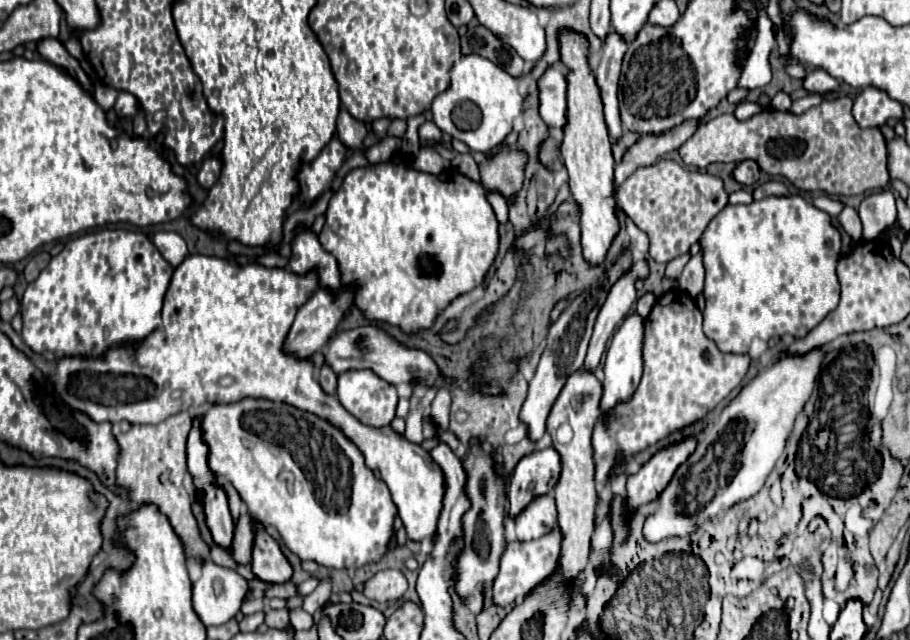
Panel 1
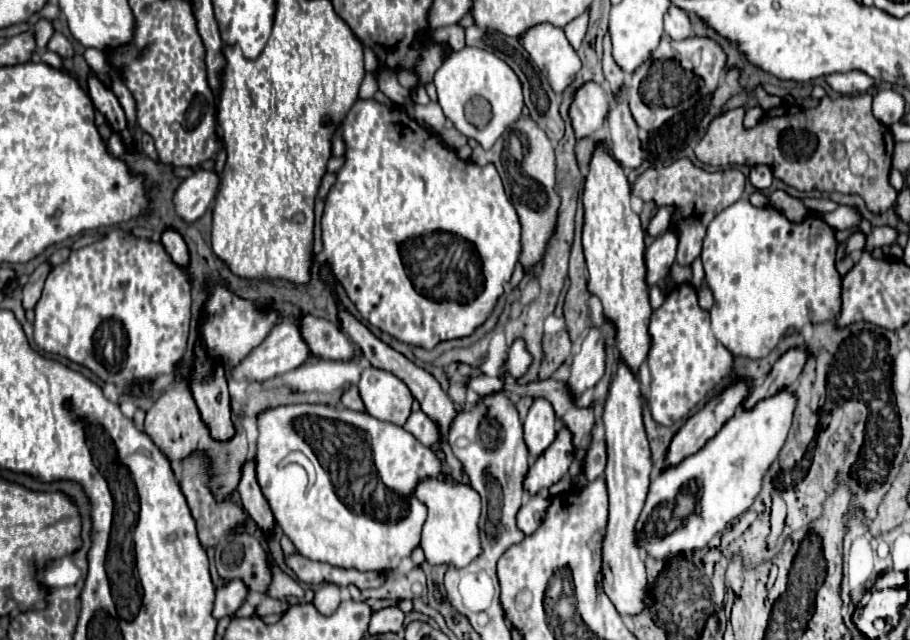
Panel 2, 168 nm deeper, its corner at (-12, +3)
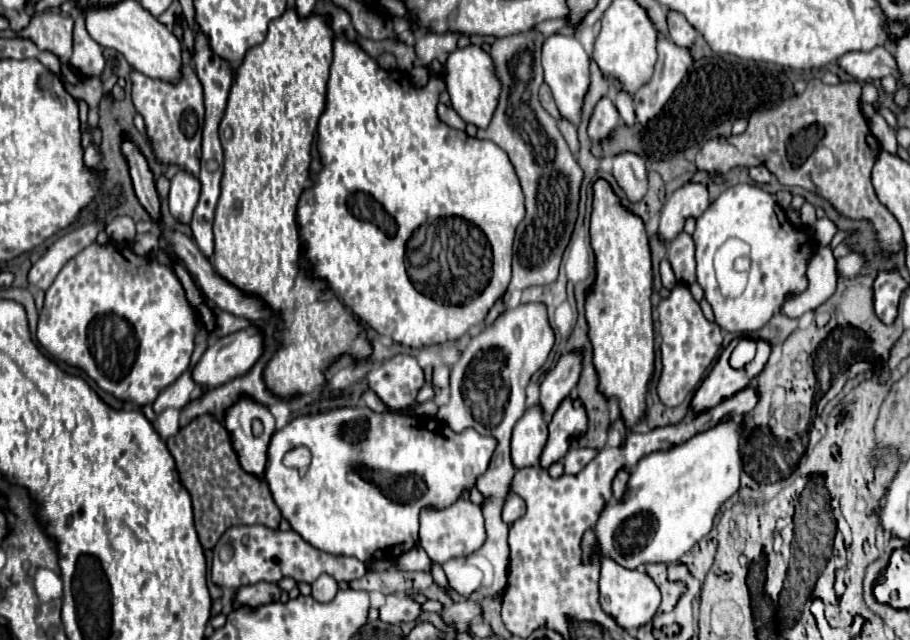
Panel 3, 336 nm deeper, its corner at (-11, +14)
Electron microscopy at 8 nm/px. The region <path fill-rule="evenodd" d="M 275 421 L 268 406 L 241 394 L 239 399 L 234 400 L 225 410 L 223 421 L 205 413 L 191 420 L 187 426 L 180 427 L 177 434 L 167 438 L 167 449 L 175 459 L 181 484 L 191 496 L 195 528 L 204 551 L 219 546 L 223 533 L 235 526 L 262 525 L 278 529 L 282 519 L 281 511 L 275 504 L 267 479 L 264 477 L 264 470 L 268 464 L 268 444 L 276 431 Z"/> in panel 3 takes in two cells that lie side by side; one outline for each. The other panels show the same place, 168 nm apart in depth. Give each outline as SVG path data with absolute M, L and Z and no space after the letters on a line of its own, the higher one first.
M241 394L238 400L227 408L223 414L225 428L229 431L231 443L237 452L244 472L258 477L264 477L264 470L268 464L268 444L276 431L275 418L269 412L269 407L260 404L254 398Z
M209 413L199 415L191 420L187 426L180 427L177 434L169 436L166 445L171 456L175 459L181 484L191 496L195 528L197 528L197 535L204 551L212 550L216 545L219 546L223 533L235 526L262 525L278 529L282 515L275 500L273 500L266 477L258 477L243 471L237 452L231 443L229 431L222 421L217 420Z

